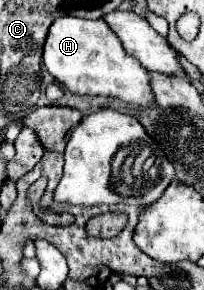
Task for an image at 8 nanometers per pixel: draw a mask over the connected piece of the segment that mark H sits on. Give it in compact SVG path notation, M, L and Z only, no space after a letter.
M76 16L56 18L50 26L42 60L46 70L72 94L118 98L140 108L156 106L148 70L134 56L124 52L120 38L104 20L86 20Z

